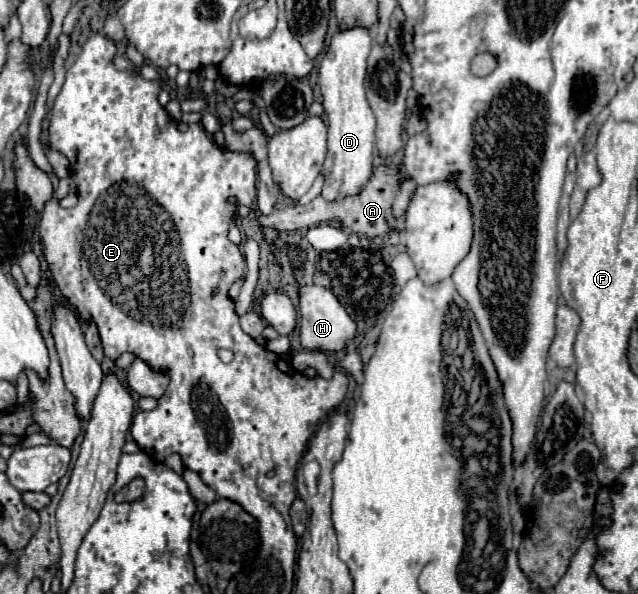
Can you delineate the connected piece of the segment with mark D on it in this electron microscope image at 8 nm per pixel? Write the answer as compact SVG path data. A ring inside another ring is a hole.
M339 28L327 44L329 50L325 50L321 56L319 88L323 94L323 108L329 122L327 158L323 164L325 184L321 192L325 200L335 200L359 192L365 186L365 180L369 180L371 176L375 150L375 116L365 98L364 86L371 44L373 38L369 28Z

